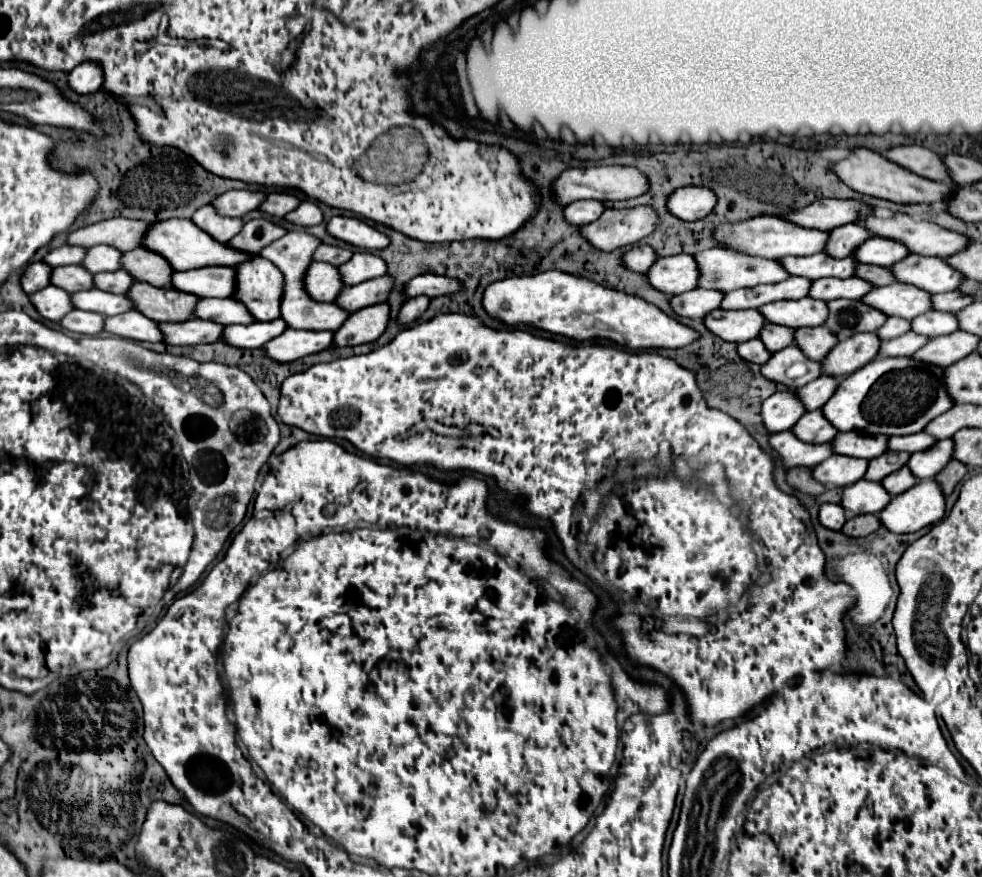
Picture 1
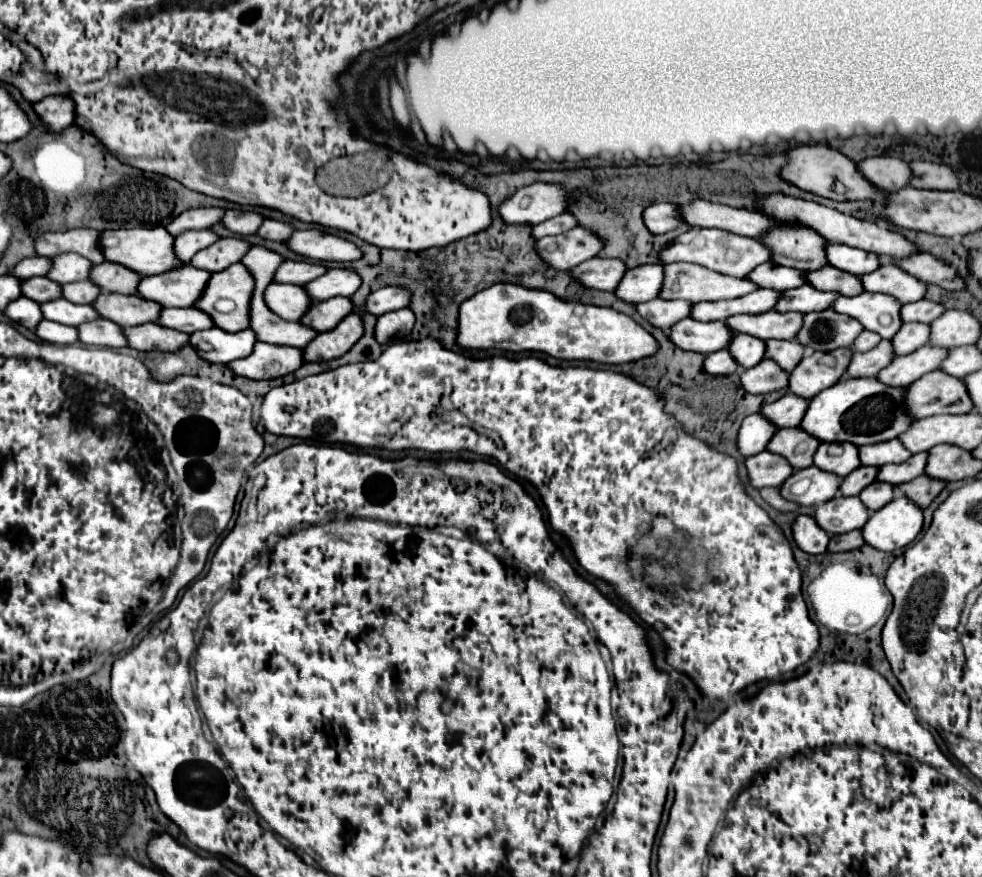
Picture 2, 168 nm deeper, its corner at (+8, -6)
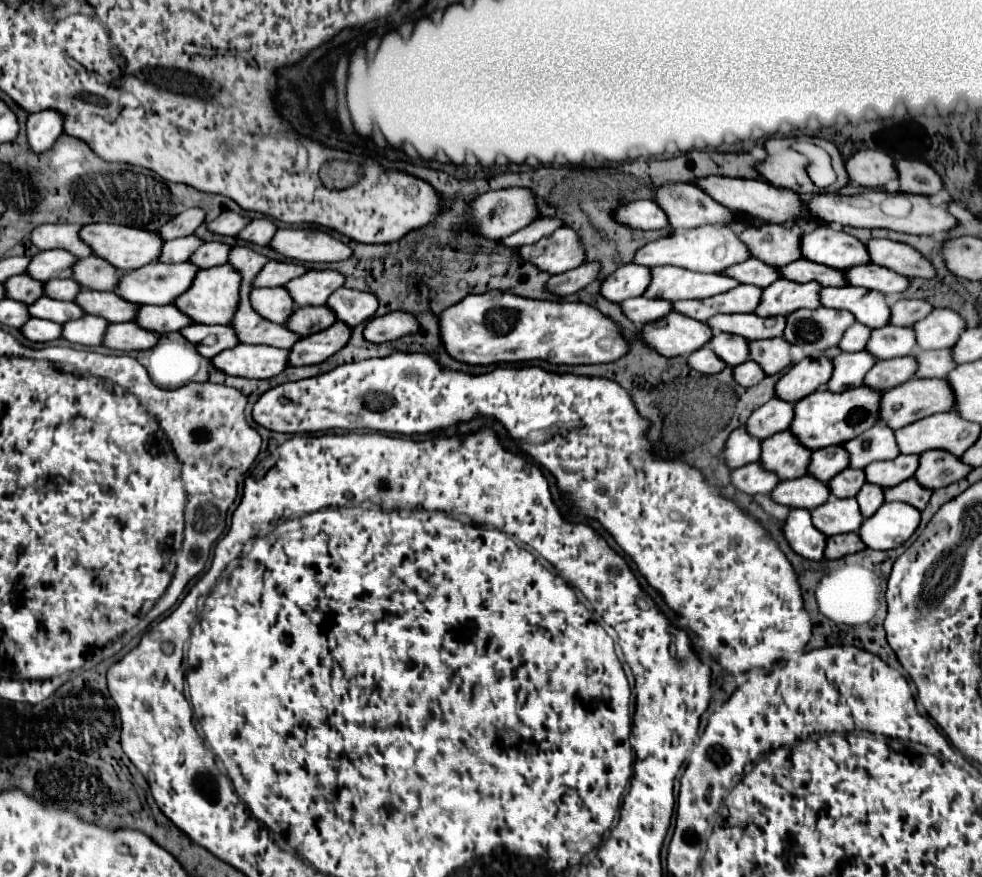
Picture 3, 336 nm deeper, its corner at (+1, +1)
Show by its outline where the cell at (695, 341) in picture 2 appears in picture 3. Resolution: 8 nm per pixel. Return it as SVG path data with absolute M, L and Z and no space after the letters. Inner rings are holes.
M667 314L655 322L643 324L639 330L639 340L643 340L651 350L667 358L689 356L711 340L711 330L705 322L697 322L683 314Z

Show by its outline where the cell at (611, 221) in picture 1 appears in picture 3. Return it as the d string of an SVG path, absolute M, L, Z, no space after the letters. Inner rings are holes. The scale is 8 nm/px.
M567 226L557 228L551 236L541 238L537 244L521 246L519 256L547 274L563 274L573 270L581 266L585 258L577 232Z

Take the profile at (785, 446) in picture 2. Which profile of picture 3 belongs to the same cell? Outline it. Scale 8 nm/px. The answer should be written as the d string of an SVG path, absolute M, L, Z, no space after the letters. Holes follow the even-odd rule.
M779 432L761 442L761 466L779 480L791 480L807 474L811 450L803 448L791 432Z

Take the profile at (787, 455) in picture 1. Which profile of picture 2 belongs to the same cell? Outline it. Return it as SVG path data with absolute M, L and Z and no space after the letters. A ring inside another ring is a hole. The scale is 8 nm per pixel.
M766 451L748 457L746 467L748 467L750 483L758 489L778 487L794 473L792 465L788 465L784 461L784 457L780 457L776 453L766 453Z

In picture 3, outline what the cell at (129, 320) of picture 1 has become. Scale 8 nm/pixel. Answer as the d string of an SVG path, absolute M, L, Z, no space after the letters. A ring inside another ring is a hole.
M85 314L83 318L77 318L73 322L65 322L63 330L61 330L61 338L65 338L71 344L99 346L103 342L105 330L107 330L107 322L103 318Z

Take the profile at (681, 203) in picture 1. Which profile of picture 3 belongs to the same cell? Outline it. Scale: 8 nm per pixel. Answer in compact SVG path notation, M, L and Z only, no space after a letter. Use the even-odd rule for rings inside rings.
M635 200L615 210L615 222L623 222L633 230L661 230L667 226L667 216L651 200Z

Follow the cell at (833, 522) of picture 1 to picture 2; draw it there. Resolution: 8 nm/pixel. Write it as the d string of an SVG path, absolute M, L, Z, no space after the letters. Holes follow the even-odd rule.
M800 515L792 525L792 533L794 533L798 547L804 549L806 553L812 553L812 555L824 553L828 547L828 541L830 541L828 533L824 533L816 525L816 519L810 515Z

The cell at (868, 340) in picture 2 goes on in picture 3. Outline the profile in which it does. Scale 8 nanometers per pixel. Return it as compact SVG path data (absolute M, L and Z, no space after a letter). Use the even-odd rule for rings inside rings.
M855 322L853 326L849 326L845 330L845 334L843 334L841 342L839 342L839 348L843 352L859 352L859 350L865 348L865 344L869 340L869 334L871 334L871 330L867 326Z

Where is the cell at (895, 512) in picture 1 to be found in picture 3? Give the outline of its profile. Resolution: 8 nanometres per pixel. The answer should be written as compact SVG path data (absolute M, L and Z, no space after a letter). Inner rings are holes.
M885 502L859 528L859 538L867 548L893 550L899 548L917 530L921 514L903 502Z

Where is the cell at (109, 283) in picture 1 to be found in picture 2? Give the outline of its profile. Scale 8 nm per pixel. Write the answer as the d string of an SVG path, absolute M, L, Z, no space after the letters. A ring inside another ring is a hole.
M88 279L88 281L64 285L62 297L72 303L94 303L94 299L98 299L100 293L102 293L102 289L94 281Z

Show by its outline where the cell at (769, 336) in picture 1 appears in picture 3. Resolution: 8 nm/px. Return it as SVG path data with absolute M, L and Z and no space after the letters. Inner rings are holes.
M715 332L709 342L715 356L719 356L727 366L739 366L747 362L747 344L749 340L723 332Z

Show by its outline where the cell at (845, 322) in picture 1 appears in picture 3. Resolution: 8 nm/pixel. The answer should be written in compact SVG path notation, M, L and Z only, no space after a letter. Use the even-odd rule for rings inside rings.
M815 308L815 310L795 310L787 316L787 326L783 338L789 344L801 346L803 354L817 358L823 350L839 344L843 332L855 322L853 314L847 310Z

